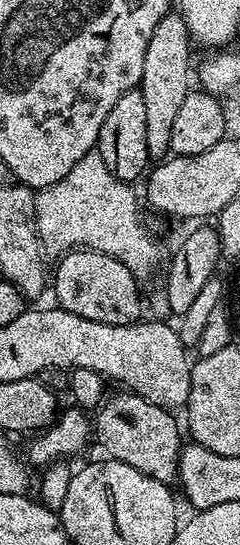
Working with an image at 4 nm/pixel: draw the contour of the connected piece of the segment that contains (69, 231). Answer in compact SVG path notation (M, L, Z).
M99 149L86 153L62 181L36 191L36 228L45 252L53 257L77 249L106 253L122 261L137 281L150 278L160 267L160 247L140 220L132 189L132 183L123 183L106 169Z

